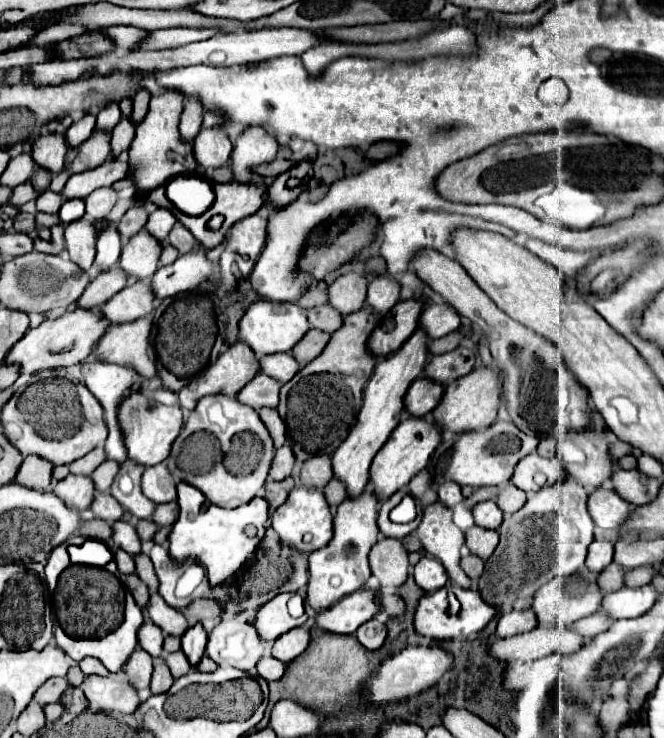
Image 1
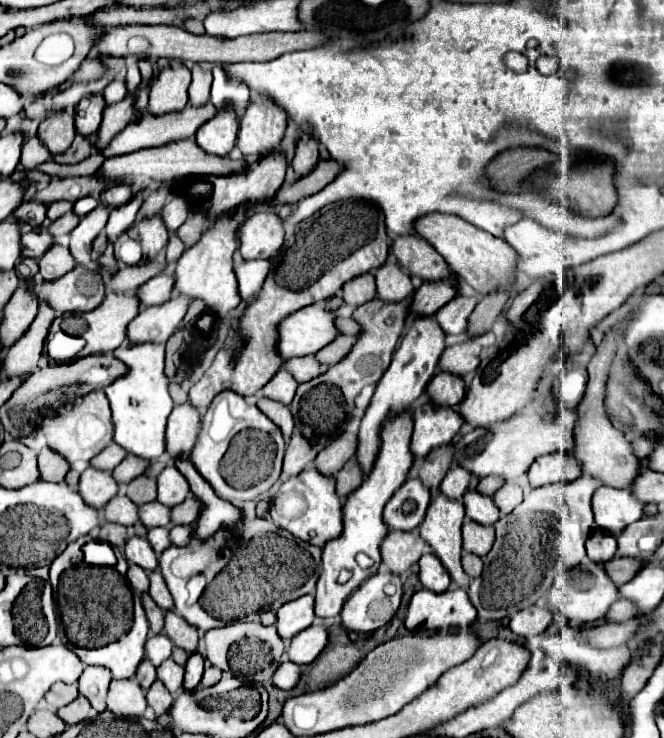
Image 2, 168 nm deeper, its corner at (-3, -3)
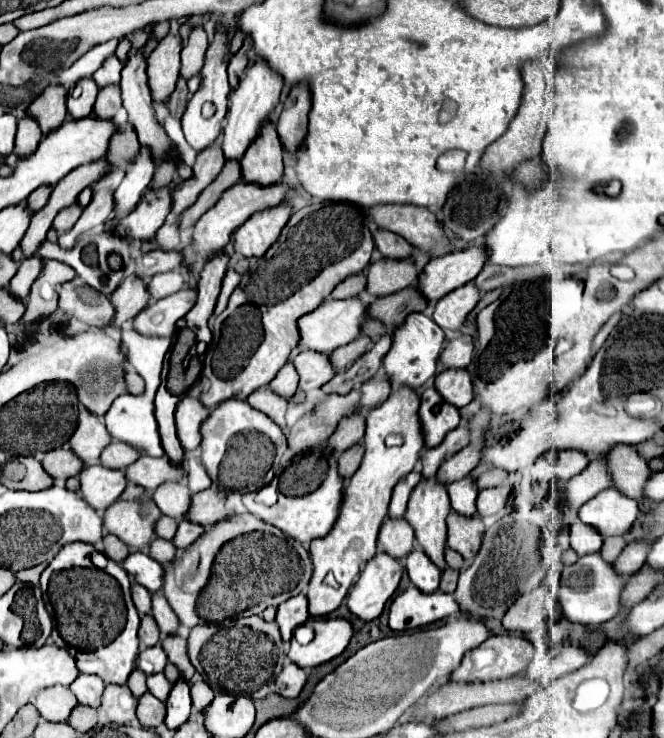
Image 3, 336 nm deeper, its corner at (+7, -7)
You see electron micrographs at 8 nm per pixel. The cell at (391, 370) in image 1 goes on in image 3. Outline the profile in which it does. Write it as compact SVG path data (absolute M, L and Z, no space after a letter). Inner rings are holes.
M410 313L406 321L396 329L392 347L382 361L388 381L392 381L392 389L398 389L402 385L410 389L420 389L430 377L434 377L442 345L444 345L444 331L424 313Z

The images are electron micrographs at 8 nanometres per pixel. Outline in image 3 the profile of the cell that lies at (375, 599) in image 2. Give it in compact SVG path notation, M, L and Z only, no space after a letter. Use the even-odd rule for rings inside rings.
M376 553L374 559L366 563L358 581L352 585L346 597L346 607L364 623L378 619L384 611L386 601L398 589L400 577L402 569L398 559L386 553Z

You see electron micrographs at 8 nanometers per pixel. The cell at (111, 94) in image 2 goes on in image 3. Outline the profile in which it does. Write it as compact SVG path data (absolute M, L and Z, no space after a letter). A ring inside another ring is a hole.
M110 57L104 61L104 65L94 73L94 81L98 85L98 89L104 89L108 83L120 83L120 71L122 71L122 63L116 57Z

